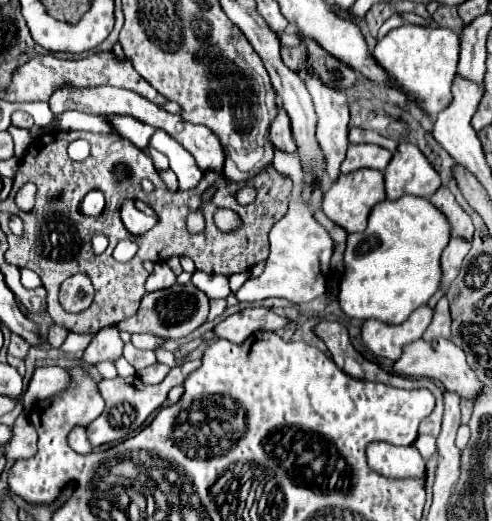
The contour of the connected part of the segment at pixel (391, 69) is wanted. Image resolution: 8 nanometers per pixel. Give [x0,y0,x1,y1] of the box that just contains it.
[374,24,460,116]

